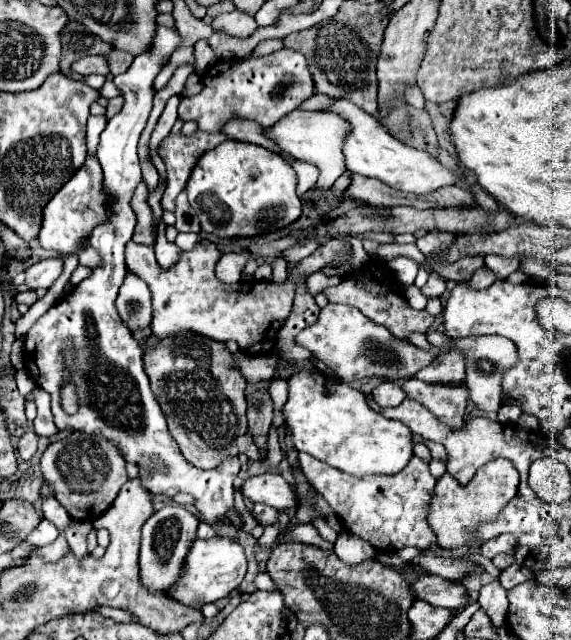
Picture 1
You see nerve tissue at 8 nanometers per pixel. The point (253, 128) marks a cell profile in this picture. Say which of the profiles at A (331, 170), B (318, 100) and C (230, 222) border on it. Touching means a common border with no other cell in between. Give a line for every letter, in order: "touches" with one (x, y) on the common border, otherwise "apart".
A: touches (273, 140)
B: apart
C: touches (255, 144)

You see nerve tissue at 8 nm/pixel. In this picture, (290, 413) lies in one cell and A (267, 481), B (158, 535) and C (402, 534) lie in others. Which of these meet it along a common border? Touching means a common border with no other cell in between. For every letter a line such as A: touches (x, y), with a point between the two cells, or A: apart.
A: apart
B: apart
C: touches (354, 474)

